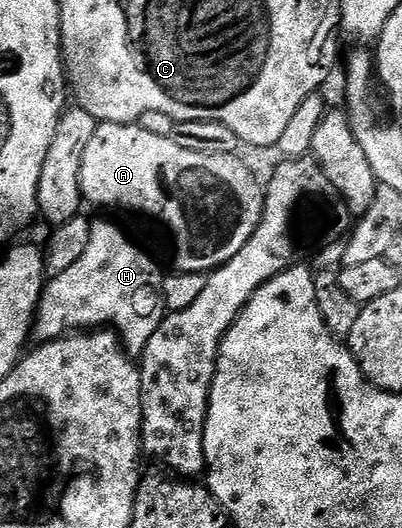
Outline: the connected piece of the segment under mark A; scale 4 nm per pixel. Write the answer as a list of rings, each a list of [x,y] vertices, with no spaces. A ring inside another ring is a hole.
[[[101,123],[87,143],[81,155],[81,166],[77,182],[80,185],[82,198],[93,205],[118,205],[121,209],[134,209],[137,213],[146,213],[149,217],[154,217],[157,221],[162,221],[169,228],[169,233],[173,236],[173,253],[177,256],[176,268],[182,273],[208,274],[210,271],[219,268],[233,254],[234,246],[229,245],[229,240],[233,237],[233,228],[237,225],[237,216],[241,213],[241,193],[240,191],[249,185],[249,169],[240,161],[240,156],[232,153],[220,153],[219,155],[203,155],[199,151],[186,151],[184,147],[179,147],[172,137],[163,135],[151,135],[151,131],[143,131],[140,124],[120,125],[119,123]]]

